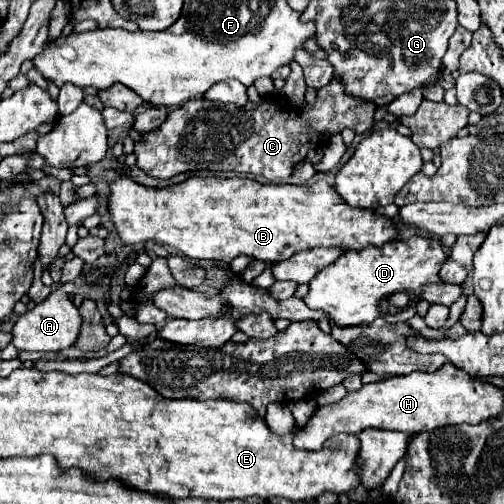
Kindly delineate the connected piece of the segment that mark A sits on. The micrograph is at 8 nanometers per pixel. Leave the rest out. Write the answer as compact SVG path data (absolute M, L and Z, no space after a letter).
M62 290L50 292L50 296L36 304L32 310L28 310L24 316L10 316L10 322L14 324L12 334L14 334L14 346L20 350L28 350L28 352L56 352L56 350L66 350L70 348L76 338L80 336L80 328L82 328L82 318L78 308L72 304L72 300L68 298L68 294L64 294Z

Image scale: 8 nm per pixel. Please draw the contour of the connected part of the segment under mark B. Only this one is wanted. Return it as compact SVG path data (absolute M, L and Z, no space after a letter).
M192 176L182 184L168 188L146 188L132 178L116 178L110 184L108 208L118 230L118 236L126 244L140 244L154 240L166 244L186 258L198 260L222 260L230 264L236 256L244 254L262 262L282 262L292 254L308 248L342 248L360 250L366 246L382 246L396 240L398 230L392 220L376 214L374 210L362 210L348 206L340 194L324 180L314 184L260 184L256 178L200 178Z

